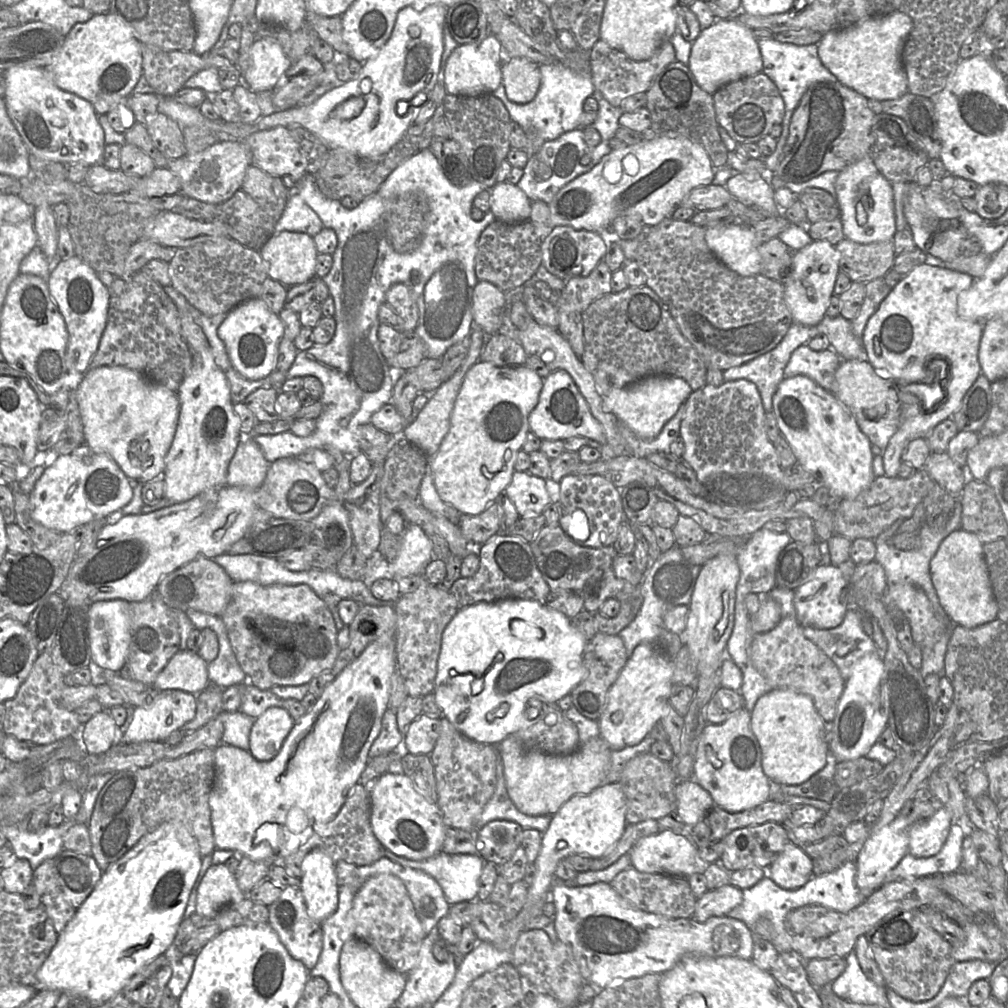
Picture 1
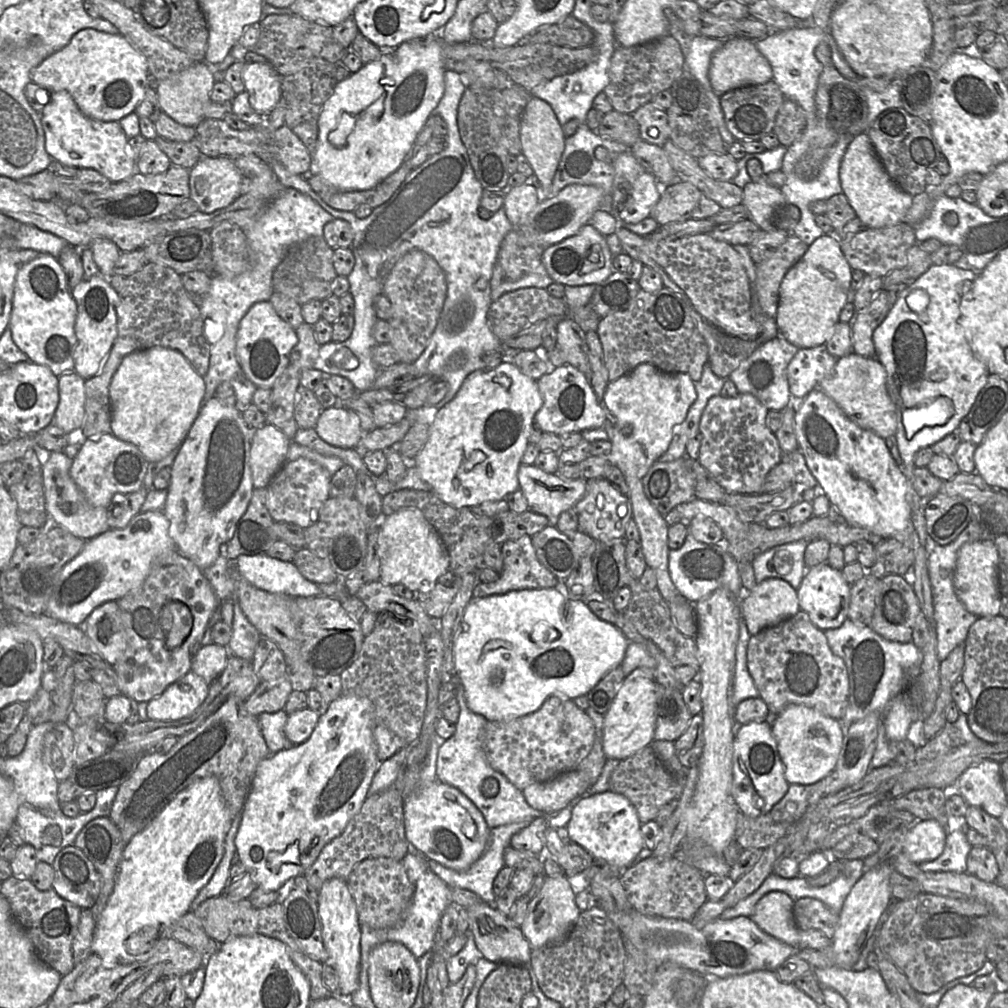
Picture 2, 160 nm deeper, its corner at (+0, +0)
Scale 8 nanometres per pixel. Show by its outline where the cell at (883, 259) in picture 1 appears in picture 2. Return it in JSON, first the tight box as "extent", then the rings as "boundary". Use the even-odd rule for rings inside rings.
{"extent":[841,222,919,278],"boundary":[[[900,222],[883,228],[866,228],[841,242],[841,249],[852,270],[884,278],[896,269],[905,268],[907,251],[916,243],[919,242],[915,237],[914,226]]]}

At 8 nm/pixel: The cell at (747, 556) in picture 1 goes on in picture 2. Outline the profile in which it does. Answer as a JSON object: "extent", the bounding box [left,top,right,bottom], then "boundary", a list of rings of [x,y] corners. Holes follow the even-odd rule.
{"extent":[751,540,807,589],"boundary":[[[799,540],[792,543],[770,548],[751,560],[756,583],[768,578],[779,578],[798,589],[807,566],[804,562],[804,553],[807,540]]]}

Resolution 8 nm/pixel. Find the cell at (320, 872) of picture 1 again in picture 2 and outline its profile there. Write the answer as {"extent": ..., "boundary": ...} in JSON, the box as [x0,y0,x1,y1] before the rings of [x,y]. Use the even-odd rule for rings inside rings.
{"extent":[317,878,361,997],"boundary":[[[333,878],[319,889],[317,904],[324,945],[339,976],[339,993],[349,997],[359,987],[361,971],[361,923],[355,901],[346,882]]]}

